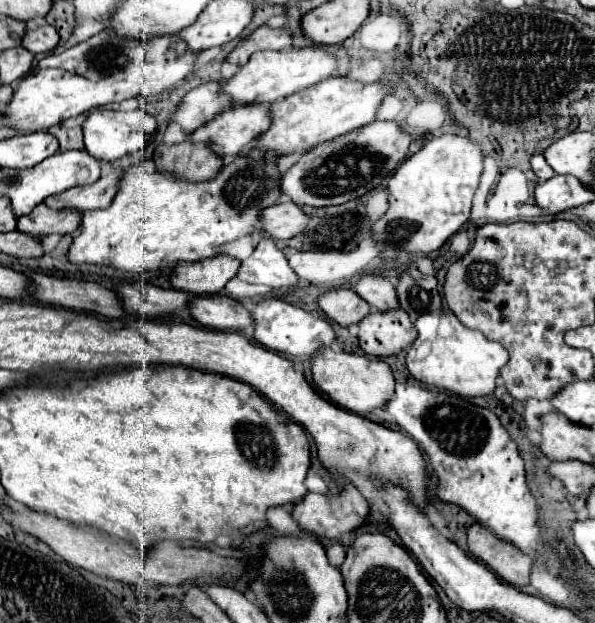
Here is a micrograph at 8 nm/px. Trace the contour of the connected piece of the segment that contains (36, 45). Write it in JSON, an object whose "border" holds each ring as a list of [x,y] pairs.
{"border":[[[50,25],[38,27],[34,31],[26,31],[22,39],[22,47],[26,47],[32,53],[52,53],[58,43],[60,43],[60,35]]]}

